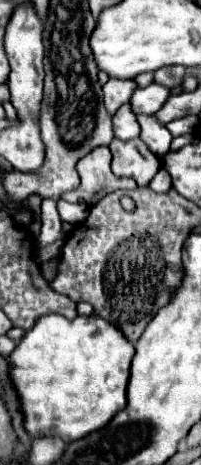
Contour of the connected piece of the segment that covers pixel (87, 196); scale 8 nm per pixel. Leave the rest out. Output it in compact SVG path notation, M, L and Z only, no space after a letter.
M98 147L90 151L86 157L78 161L78 175L80 185L78 189L60 195L64 201L84 201L86 205L96 205L104 195L116 191L116 189L136 189L134 179L128 177L116 177L110 171L110 149Z

